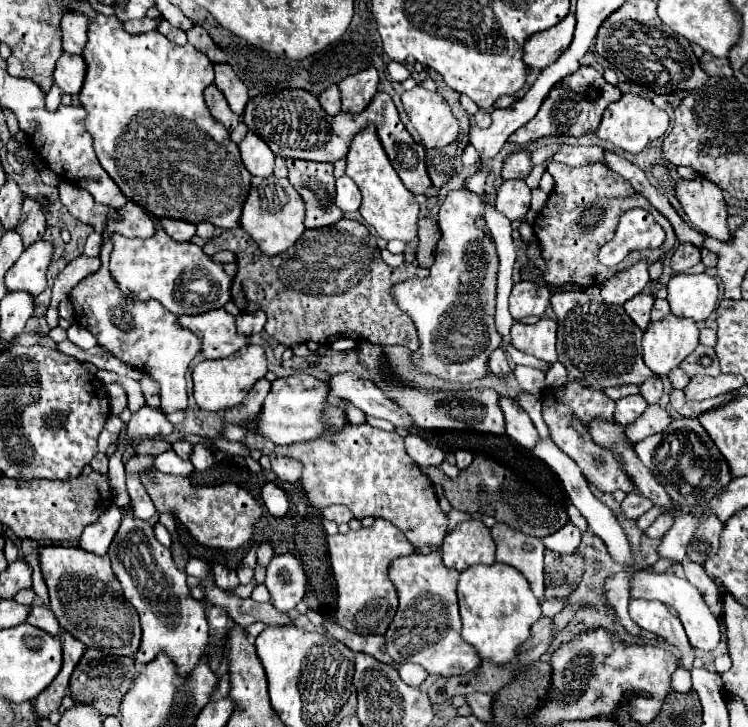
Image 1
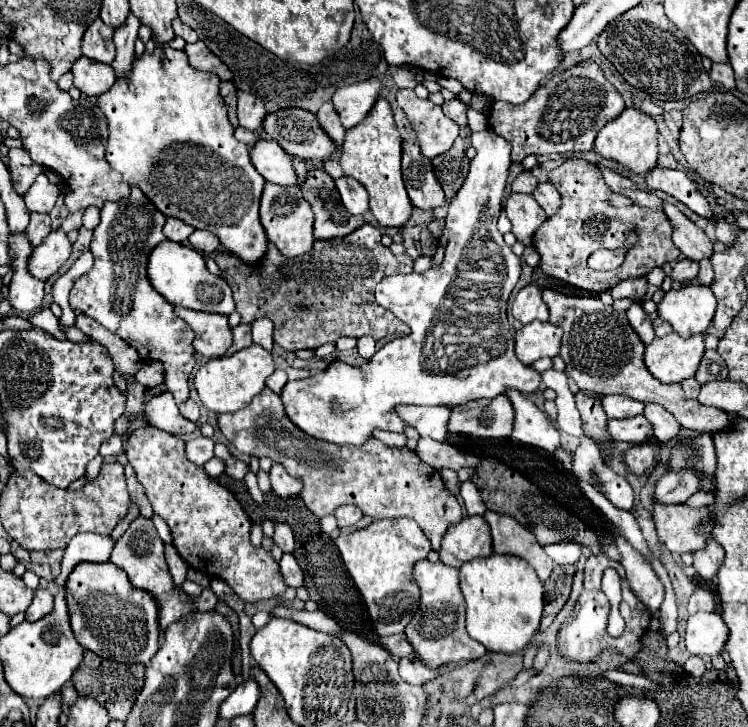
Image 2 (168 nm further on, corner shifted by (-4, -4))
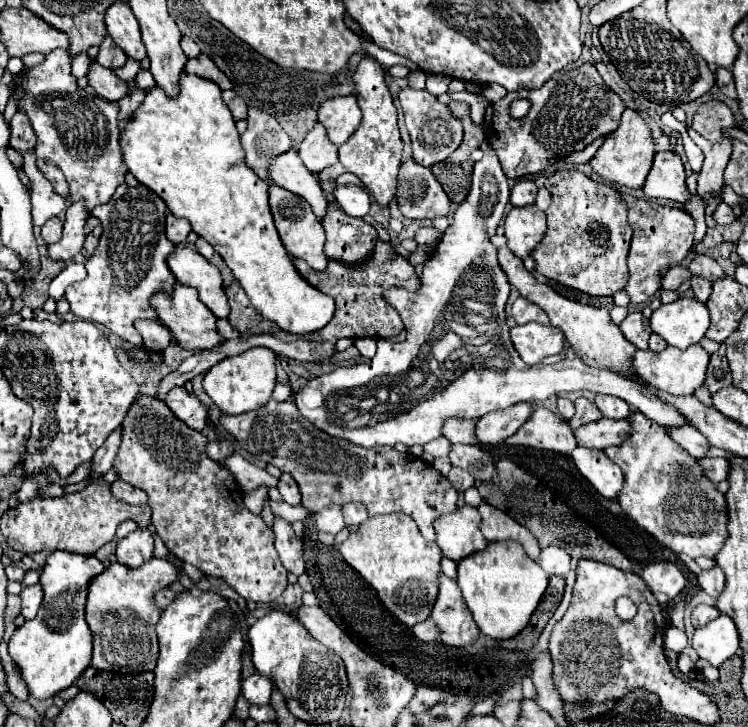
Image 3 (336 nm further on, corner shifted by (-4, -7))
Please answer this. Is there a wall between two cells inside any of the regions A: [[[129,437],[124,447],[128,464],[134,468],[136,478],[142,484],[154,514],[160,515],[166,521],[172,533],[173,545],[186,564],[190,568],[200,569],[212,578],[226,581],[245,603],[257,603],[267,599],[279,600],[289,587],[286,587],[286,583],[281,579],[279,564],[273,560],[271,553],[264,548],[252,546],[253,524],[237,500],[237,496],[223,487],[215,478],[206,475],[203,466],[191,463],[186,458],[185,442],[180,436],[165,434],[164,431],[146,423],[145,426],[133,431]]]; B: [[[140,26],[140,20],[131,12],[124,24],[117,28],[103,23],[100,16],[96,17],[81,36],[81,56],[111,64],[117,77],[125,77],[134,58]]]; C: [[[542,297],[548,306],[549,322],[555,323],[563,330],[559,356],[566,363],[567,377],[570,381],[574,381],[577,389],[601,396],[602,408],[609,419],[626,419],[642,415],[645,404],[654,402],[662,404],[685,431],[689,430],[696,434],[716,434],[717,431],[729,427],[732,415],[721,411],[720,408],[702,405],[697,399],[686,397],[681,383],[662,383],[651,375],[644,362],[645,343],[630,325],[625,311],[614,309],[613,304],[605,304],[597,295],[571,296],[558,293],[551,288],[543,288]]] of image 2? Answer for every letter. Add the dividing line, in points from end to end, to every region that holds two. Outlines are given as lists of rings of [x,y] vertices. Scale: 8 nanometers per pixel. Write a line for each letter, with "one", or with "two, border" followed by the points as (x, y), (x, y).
A: one
B: two, border (115, 28), (112, 36), (114, 58), (111, 63)
C: two, border (601, 396), (621, 393), (645, 403)

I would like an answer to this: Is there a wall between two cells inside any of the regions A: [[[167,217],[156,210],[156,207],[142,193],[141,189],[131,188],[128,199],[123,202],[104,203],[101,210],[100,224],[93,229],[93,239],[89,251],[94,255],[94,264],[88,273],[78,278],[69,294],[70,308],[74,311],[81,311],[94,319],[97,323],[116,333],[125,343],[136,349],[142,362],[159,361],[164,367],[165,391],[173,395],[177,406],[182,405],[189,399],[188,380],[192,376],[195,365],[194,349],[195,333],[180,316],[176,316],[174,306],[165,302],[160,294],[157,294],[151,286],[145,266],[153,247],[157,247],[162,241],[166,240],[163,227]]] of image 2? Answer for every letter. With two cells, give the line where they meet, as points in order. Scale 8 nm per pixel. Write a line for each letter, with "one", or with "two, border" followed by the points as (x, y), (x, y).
A: one

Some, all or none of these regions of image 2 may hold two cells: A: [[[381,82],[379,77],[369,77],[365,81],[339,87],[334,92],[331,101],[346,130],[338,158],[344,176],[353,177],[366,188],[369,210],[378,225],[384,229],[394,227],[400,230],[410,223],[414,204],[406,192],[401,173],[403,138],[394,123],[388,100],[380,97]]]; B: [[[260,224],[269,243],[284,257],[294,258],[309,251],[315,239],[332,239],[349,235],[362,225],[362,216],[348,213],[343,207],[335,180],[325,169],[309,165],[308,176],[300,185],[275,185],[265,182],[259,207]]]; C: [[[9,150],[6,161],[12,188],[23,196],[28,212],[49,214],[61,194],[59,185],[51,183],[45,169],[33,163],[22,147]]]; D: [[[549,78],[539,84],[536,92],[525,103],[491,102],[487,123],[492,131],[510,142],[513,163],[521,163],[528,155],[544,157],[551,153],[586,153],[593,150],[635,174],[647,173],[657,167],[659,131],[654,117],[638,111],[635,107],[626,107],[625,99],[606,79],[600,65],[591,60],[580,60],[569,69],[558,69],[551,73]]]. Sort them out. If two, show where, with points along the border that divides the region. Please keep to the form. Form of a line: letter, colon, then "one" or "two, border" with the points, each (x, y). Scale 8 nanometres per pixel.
A: two, border (380, 97), (373, 104), (361, 123), (346, 130)
B: two, border (300, 185), (302, 196), (309, 204), (312, 212), (312, 233), (315, 238)
C: two, border (44, 169), (33, 179), (26, 192), (22, 195)
D: two, border (626, 107), (597, 133), (593, 140), (593, 149)

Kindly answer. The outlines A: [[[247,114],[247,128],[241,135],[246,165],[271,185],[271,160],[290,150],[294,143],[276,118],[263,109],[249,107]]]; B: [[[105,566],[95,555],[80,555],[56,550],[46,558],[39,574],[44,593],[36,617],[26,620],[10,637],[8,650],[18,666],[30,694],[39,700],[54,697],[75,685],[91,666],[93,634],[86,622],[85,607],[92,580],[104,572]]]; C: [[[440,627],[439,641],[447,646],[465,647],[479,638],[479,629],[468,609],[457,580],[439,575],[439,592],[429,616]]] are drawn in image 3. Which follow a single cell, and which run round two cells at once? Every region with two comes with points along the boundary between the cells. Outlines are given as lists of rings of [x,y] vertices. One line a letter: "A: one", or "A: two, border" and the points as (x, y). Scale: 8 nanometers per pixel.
A: one
B: one
C: one

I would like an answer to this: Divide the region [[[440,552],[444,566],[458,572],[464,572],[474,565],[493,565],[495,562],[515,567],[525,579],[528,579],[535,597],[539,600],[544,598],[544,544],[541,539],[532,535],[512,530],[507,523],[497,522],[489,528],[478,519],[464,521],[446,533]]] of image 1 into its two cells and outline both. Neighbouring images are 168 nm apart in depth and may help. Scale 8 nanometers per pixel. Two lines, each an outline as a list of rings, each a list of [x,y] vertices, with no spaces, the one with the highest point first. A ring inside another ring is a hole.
[[[471,518],[448,531],[440,552],[444,566],[458,572],[474,565],[495,563],[495,544],[490,528],[478,519]]]
[[[497,522],[490,528],[495,544],[495,562],[515,567],[528,579],[537,599],[544,598],[544,555],[541,539],[512,530],[507,523]]]

